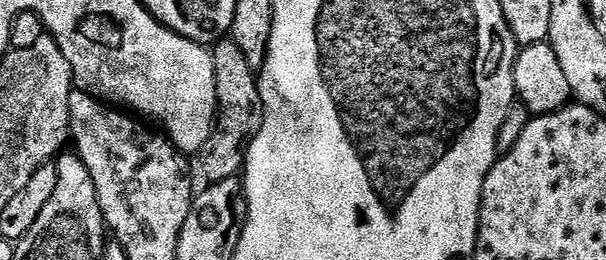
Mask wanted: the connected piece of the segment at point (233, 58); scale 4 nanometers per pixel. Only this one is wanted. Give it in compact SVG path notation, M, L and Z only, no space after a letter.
M225 37L211 48L211 53L214 61L214 81L216 82L214 123L218 129L212 131L204 143L204 148L198 153L197 159L200 160L197 163L193 162L190 167L191 174L197 180L200 178L201 184L204 185L234 179L241 174L246 154L244 146L254 123L252 106L255 108L258 103L257 76L236 43L232 42L231 38Z

